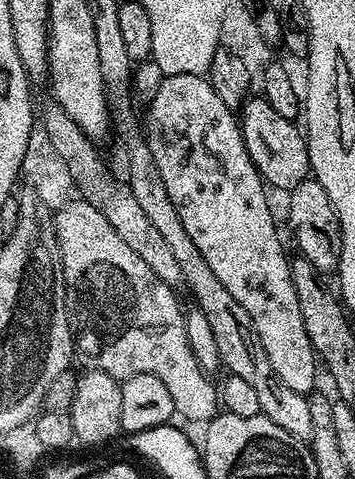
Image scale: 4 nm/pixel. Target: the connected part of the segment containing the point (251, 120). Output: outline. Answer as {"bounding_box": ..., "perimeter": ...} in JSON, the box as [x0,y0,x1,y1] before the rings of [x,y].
{"bounding_box":[240,97,311,192],"perimeter":[[[247,97],[240,107],[240,125],[248,156],[252,156],[252,164],[256,164],[258,174],[267,187],[289,192],[311,173],[305,133],[299,127],[297,130],[291,119],[273,110],[272,104],[268,104],[265,98]]]}

